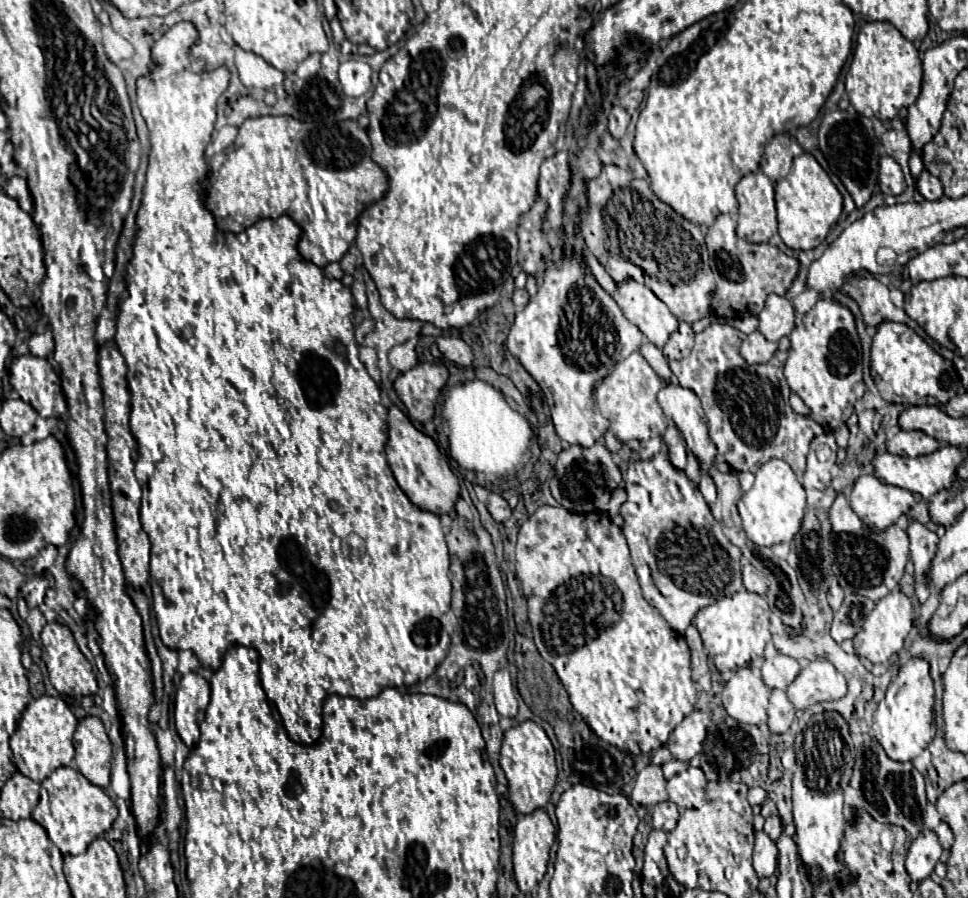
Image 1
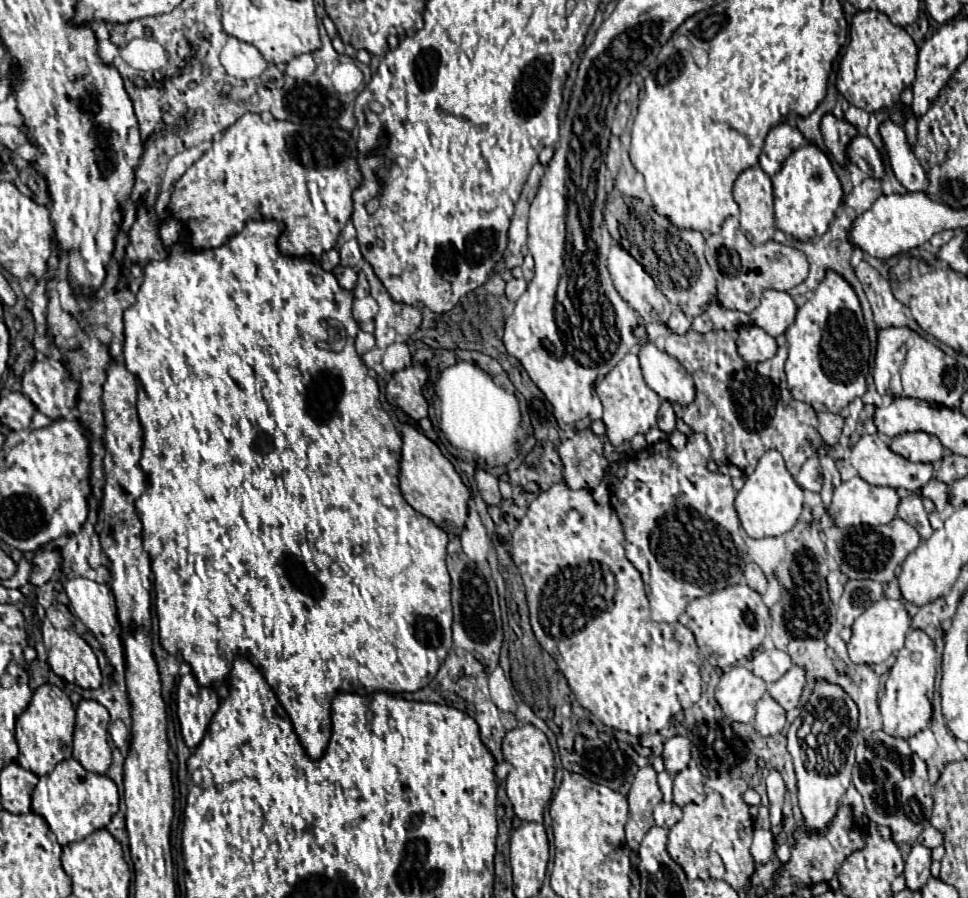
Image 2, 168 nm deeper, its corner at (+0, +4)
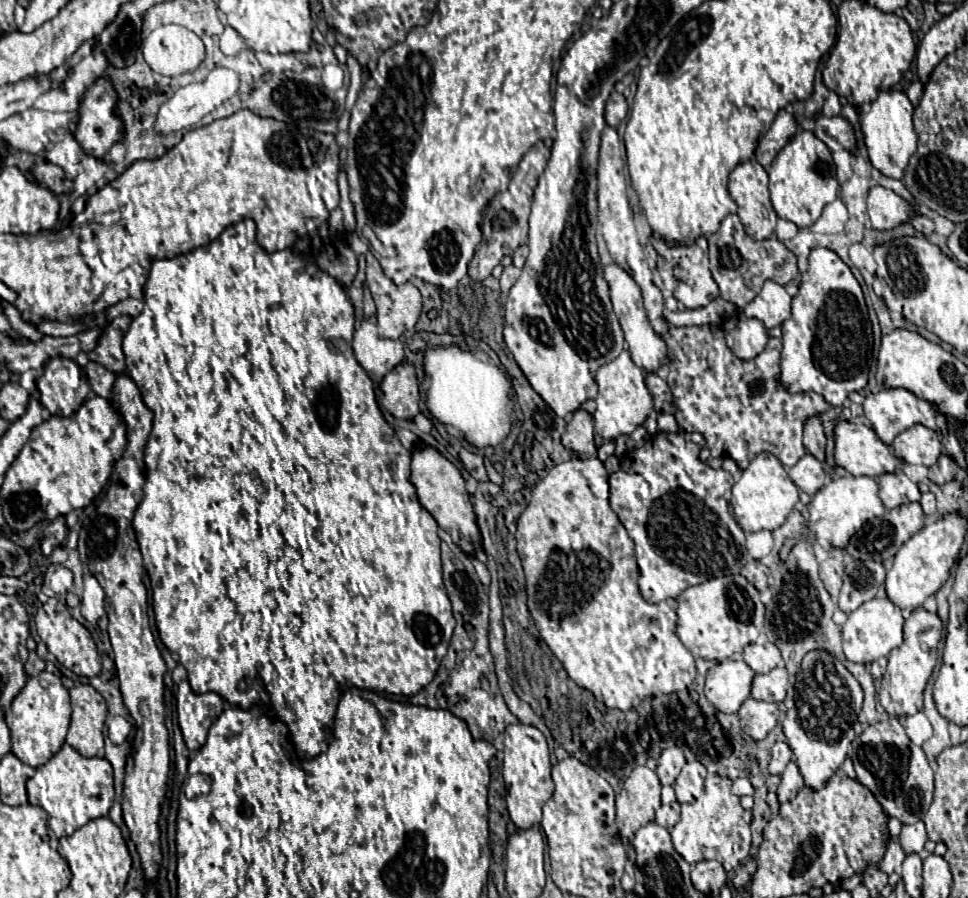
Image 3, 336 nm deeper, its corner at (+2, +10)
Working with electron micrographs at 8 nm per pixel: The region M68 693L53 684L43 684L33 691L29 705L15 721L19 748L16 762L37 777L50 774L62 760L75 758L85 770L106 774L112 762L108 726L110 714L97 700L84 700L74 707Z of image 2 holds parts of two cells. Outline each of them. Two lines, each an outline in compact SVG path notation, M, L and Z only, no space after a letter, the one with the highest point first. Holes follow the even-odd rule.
M43 684L33 691L29 705L15 721L15 738L19 748L16 762L37 777L50 774L62 760L72 757L76 710L63 689Z
M84 700L75 707L72 757L89 772L106 774L112 762L108 726L110 714L97 700Z

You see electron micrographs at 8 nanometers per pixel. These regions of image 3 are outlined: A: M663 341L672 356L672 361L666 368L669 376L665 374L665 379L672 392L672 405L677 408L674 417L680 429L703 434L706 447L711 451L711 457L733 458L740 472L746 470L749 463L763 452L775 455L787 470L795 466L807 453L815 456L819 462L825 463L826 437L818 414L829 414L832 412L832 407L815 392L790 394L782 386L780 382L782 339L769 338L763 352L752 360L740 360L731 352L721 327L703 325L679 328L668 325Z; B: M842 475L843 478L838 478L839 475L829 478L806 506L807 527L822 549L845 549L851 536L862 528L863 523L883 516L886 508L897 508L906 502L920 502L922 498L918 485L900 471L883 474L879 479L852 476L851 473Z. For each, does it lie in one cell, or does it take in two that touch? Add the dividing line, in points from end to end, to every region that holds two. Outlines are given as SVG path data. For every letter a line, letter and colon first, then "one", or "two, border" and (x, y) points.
A: two, border (817, 416), (813, 415), (804, 424), (802, 443), (808, 452)
B: two, border (876, 479), (878, 496), (886, 507)

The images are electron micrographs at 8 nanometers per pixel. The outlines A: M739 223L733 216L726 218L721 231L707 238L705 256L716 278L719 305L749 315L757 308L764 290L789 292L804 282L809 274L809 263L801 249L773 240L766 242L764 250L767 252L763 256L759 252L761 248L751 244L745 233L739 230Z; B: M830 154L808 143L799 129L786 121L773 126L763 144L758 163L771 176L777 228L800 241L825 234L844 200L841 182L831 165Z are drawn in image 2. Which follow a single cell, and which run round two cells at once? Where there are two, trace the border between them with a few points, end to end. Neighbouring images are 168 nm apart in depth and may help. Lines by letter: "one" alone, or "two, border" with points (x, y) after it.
A: one
B: two, border (806, 142), (797, 147), (782, 162), (780, 168), (771, 177)

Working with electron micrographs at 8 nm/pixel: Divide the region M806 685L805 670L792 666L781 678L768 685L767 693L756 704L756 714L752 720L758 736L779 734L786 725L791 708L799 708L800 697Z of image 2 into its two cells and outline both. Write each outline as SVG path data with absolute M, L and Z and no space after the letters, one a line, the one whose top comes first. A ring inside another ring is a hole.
M792 666L781 678L768 685L767 693L774 702L778 702L783 709L791 713L791 708L799 708L800 697L806 685L805 670L800 666Z
M765 693L765 696L757 701L752 725L758 736L771 736L779 734L785 728L787 718L788 712L778 702L774 702L769 693Z

